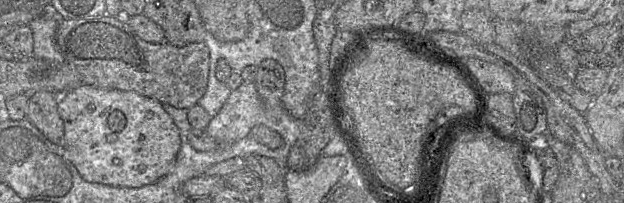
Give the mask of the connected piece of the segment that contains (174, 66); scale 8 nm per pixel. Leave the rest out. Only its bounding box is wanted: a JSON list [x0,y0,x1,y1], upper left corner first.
[56,17,209,109]

